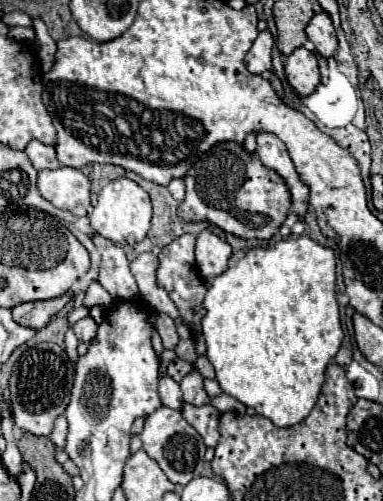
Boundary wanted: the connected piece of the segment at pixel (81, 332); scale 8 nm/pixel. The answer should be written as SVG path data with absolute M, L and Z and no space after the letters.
M84 317L84 319L80 319L72 329L74 329L74 333L76 333L76 337L80 339L80 341L84 341L84 343L90 343L94 337L96 337L96 323L94 323L94 319L92 317Z

